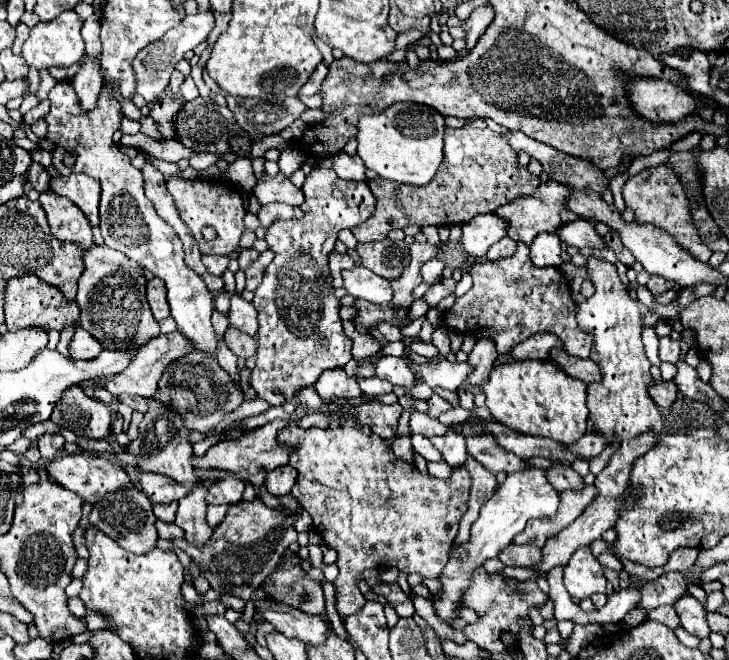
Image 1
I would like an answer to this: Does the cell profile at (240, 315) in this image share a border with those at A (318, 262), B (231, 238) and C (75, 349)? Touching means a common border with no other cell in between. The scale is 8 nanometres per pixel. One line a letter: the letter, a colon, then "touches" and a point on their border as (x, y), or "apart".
A: touches (257, 317)
B: apart
C: apart

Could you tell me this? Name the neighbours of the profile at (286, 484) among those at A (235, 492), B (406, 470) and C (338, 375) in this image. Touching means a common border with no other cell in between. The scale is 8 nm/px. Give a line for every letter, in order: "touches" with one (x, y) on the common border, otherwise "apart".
A: apart
B: touches (297, 475)
C: apart

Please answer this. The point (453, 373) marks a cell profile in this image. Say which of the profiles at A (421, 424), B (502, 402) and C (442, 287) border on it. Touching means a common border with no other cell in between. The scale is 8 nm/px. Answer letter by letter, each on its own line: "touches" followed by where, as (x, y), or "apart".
A: apart
B: apart
C: apart

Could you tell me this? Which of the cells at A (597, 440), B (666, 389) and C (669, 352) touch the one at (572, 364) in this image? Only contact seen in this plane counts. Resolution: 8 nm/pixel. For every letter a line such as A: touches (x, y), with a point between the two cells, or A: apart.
A: apart
B: apart
C: apart

